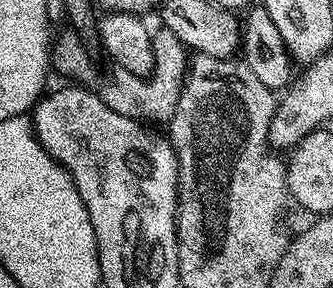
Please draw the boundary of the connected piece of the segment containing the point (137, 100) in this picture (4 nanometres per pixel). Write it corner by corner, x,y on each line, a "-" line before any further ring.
165,26
159,27
152,36
152,50
154,51
154,68
148,76
137,76
128,70
117,66
111,67
110,77
100,87
103,102
116,114
124,114
124,118
141,120
150,126
162,126
174,116
178,109
182,88
186,85
186,77
191,62
188,49
172,30

